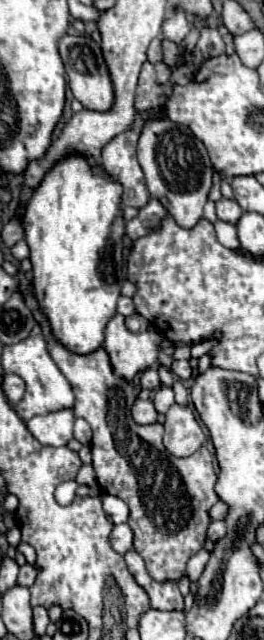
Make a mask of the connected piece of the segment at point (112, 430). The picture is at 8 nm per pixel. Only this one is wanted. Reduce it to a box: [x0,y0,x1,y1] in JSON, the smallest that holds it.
[17,272,219,580]

